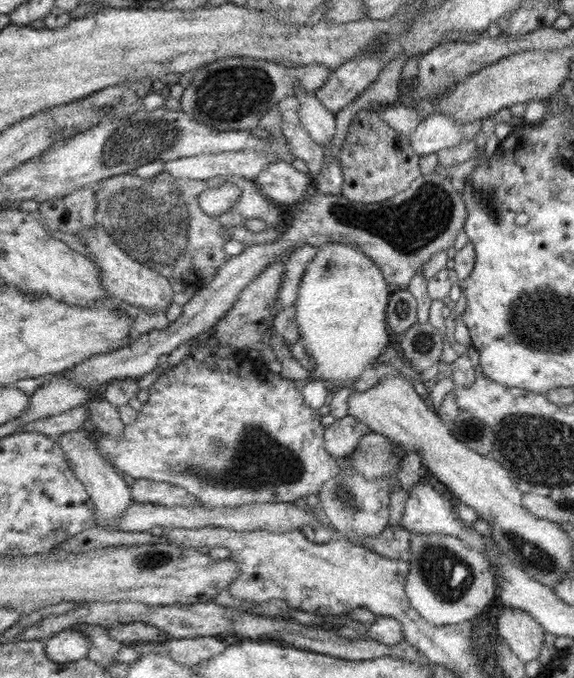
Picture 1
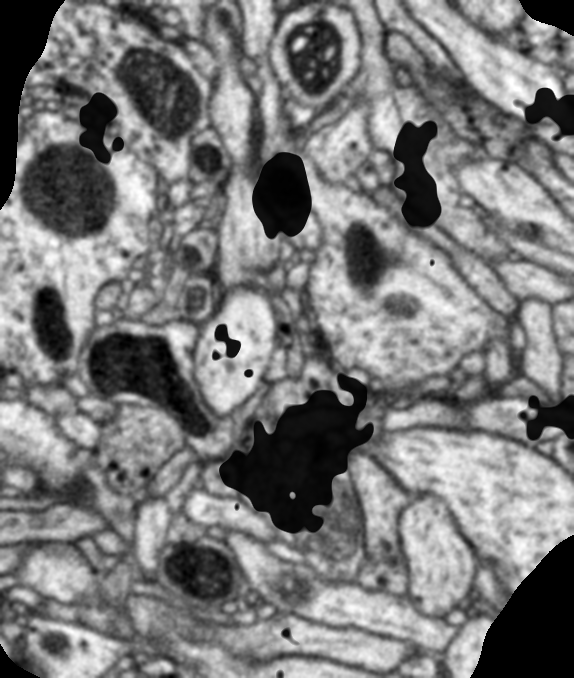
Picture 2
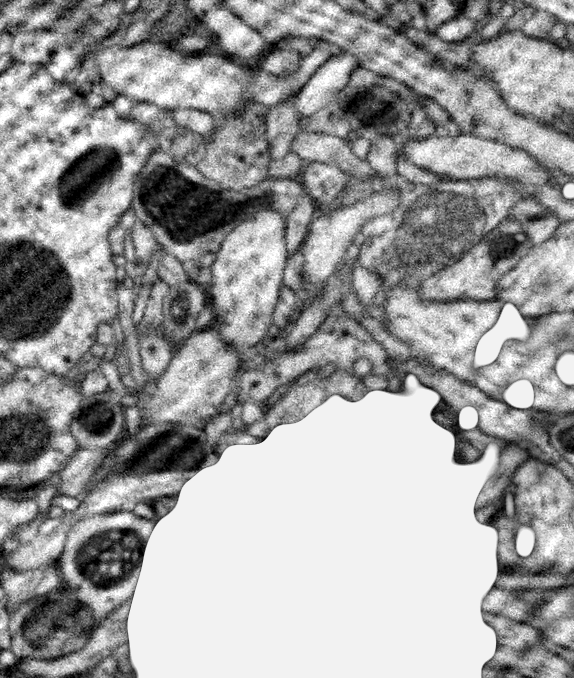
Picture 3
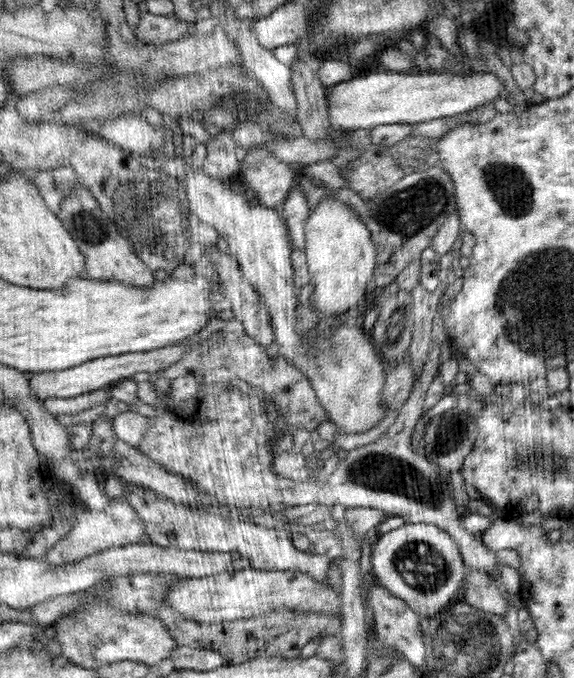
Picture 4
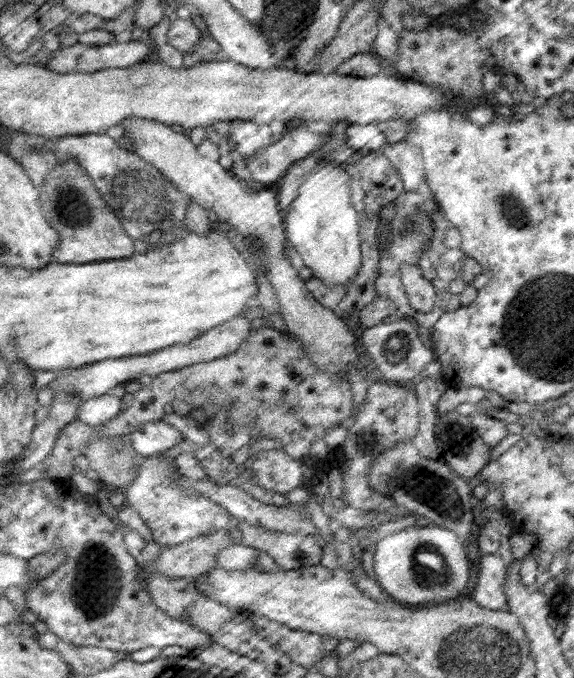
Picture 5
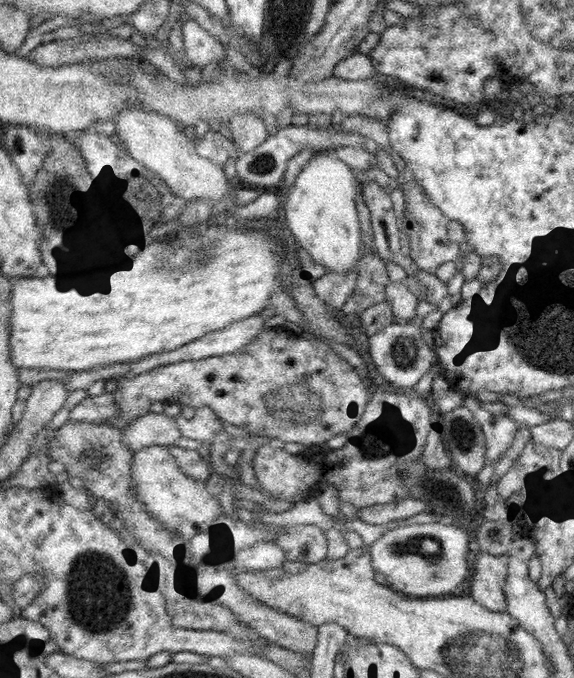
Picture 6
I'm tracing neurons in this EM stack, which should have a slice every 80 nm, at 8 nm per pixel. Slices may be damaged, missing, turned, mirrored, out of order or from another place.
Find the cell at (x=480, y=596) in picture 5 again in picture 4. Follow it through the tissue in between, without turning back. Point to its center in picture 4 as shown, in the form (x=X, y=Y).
(x=480, y=592)

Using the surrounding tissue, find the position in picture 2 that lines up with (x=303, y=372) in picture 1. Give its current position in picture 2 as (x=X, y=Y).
(x=292, y=311)

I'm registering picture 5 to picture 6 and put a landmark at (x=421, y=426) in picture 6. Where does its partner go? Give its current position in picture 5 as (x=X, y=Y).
(x=411, y=427)

